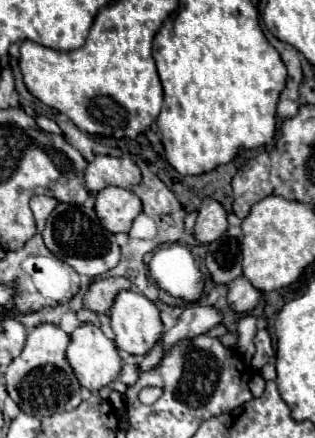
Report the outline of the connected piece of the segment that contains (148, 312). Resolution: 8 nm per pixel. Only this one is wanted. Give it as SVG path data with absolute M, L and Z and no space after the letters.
M133 290L117 294L109 316L117 348L129 354L147 354L163 334L157 306Z

